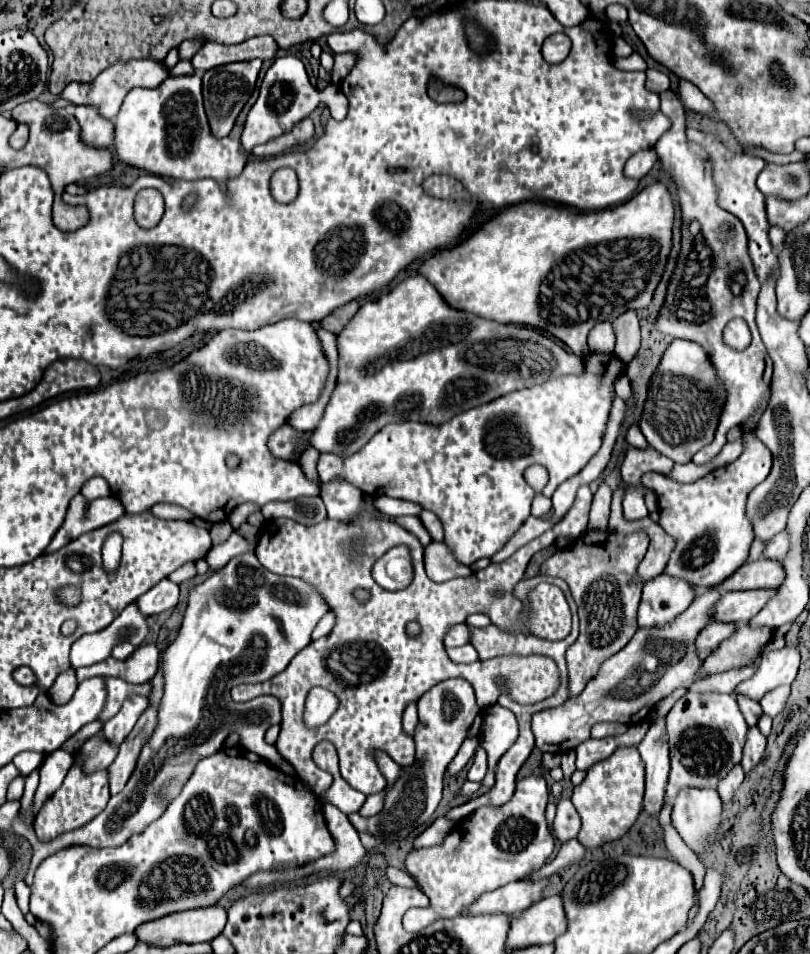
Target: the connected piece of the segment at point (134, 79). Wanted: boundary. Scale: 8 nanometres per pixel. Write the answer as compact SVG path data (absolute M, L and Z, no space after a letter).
M143 58L143 60L129 60L129 62L119 62L113 64L109 68L105 68L93 82L89 84L81 84L81 82L71 82L67 84L67 88L61 92L61 98L73 102L73 104L91 104L97 106L99 112L113 120L127 96L127 92L135 86L145 86L145 88L155 88L157 84L161 84L165 78L169 78L169 68L161 62L161 60L151 60L151 58Z

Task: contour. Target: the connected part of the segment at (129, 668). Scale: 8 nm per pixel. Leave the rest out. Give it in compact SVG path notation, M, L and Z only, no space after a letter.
M148 643L136 648L133 656L127 658L125 662L107 658L95 666L77 668L75 674L77 682L83 682L93 676L115 676L133 684L143 684L157 674L157 668L159 668L159 650L154 643Z

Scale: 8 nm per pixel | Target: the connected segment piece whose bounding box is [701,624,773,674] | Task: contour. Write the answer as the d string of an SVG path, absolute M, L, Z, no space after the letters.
M743 624L731 638L727 638L703 664L701 672L725 672L729 668L739 668L739 666L747 666L753 664L753 656L757 654L757 650L767 644L771 640L773 630L769 628L759 628L753 630L751 626Z

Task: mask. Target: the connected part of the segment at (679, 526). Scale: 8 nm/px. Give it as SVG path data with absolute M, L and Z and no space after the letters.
M743 436L743 454L733 464L717 468L711 474L699 478L697 482L679 484L671 478L655 474L655 472L649 472L643 476L641 482L657 494L659 514L661 514L659 526L667 534L671 534L671 538L675 540L675 548L671 552L667 568L665 568L667 576L687 580L695 588L695 592L703 592L703 590L717 588L717 584L727 580L739 566L743 566L743 562L749 556L751 542L753 542L753 530L751 530L749 520L745 518L745 502L747 502L749 492L767 478L769 470L771 470L769 448L757 436Z

